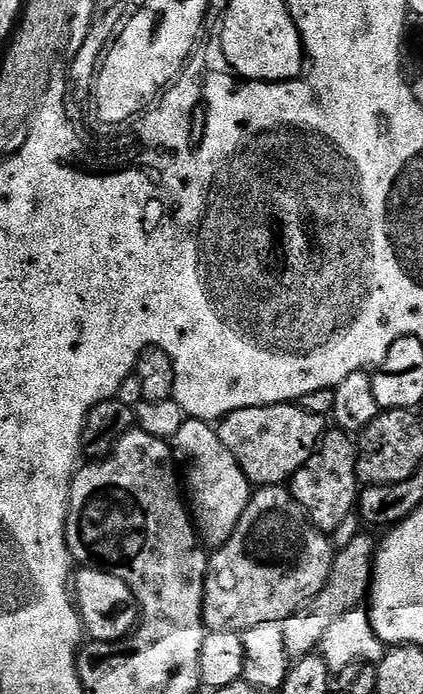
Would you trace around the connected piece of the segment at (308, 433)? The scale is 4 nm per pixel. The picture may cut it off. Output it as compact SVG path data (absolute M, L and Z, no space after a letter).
M289 402L231 412L219 421L218 431L226 450L234 454L249 482L256 486L280 486L291 481L295 472L316 451L326 431L324 424L321 417L306 414L306 410Z

